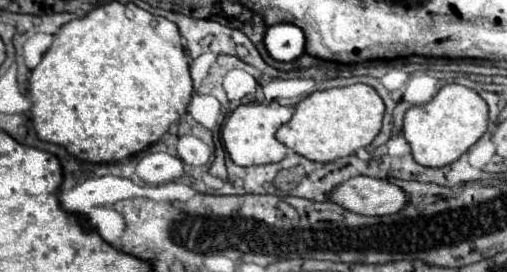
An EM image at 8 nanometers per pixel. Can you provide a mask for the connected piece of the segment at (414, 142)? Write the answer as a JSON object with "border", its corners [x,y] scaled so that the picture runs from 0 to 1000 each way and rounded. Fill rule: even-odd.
{"border":[[[884,305],[836,386],[809,393],[797,423],[797,504],[809,526],[813,577],[840,614],[876,614],[915,570],[963,474],[963,386],[931,327]]]}

